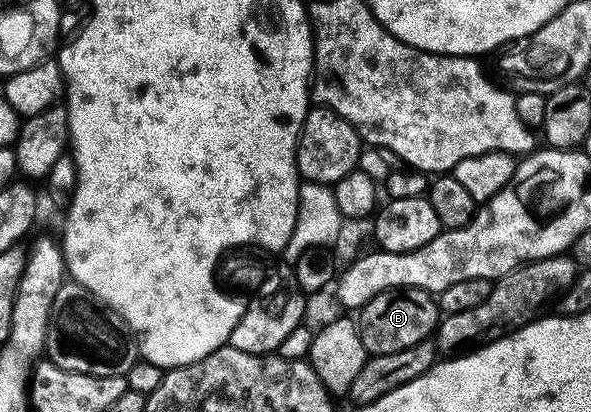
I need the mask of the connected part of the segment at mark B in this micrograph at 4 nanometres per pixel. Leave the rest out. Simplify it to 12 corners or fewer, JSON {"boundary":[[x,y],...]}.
{"boundary":[[419,288],[384,290],[358,311],[369,355],[429,341],[442,311]]}

